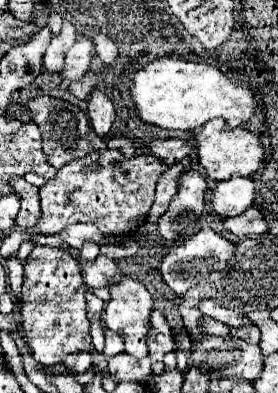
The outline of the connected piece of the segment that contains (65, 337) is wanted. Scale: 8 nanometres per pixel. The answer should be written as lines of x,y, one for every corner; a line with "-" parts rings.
35,246
25,262
21,288
21,324
33,358
39,364
59,364
65,356
91,350
89,318
85,310
85,284
77,258
51,246

